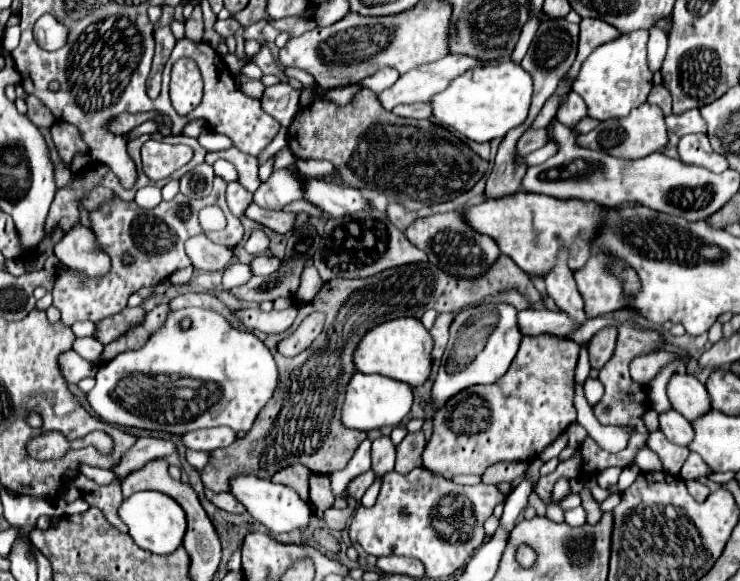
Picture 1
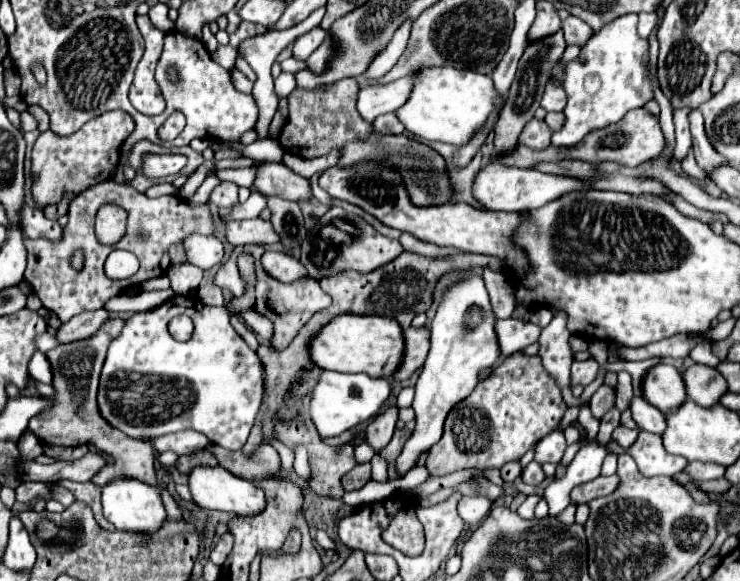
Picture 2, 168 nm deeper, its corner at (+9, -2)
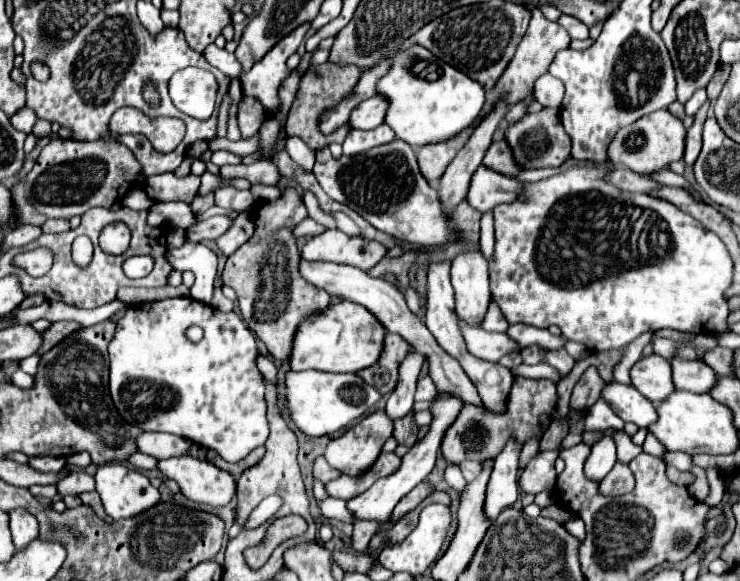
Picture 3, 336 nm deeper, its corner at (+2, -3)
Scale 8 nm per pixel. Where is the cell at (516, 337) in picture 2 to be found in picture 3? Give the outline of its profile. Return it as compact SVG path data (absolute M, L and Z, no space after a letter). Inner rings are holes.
M460 323L460 329L464 333L468 351L478 359L500 361L500 357L520 351L520 345L512 341L508 333L488 333L484 329L472 329L468 325L464 327L462 323Z

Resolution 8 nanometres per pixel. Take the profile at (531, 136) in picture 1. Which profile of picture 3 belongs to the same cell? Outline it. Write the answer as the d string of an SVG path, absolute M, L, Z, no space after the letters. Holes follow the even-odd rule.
M542 109L540 113L530 113L518 123L506 129L506 141L510 143L516 163L522 169L544 169L544 167L558 167L570 155L570 137L566 135L560 123L558 109Z

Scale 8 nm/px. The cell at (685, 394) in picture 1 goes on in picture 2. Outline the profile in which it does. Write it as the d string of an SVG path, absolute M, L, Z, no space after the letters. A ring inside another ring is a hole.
M661 362L647 370L641 388L643 388L645 400L655 408L659 408L663 414L677 410L687 398L685 386L677 368Z

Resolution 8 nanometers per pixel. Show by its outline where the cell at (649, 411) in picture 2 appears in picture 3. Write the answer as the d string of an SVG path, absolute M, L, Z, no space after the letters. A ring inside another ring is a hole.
M616 381L606 383L602 391L602 399L610 403L614 413L622 421L632 421L642 429L648 429L654 419L658 419L656 407L652 401L648 401L644 395L640 395L634 387L630 385L620 385Z

